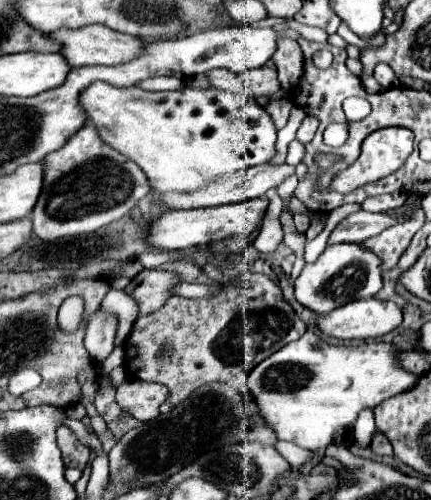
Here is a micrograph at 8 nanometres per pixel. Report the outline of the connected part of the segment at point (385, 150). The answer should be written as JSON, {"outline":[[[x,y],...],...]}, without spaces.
{"outline":[[[387,127],[387,129],[381,129],[381,133],[371,133],[363,141],[359,159],[351,167],[347,167],[345,171],[335,175],[335,179],[331,183],[331,191],[339,191],[339,193],[347,195],[347,193],[351,193],[359,187],[365,187],[367,183],[375,183],[375,181],[395,173],[397,167],[401,167],[411,153],[413,153],[413,133],[409,129],[405,129],[405,127]]]}

